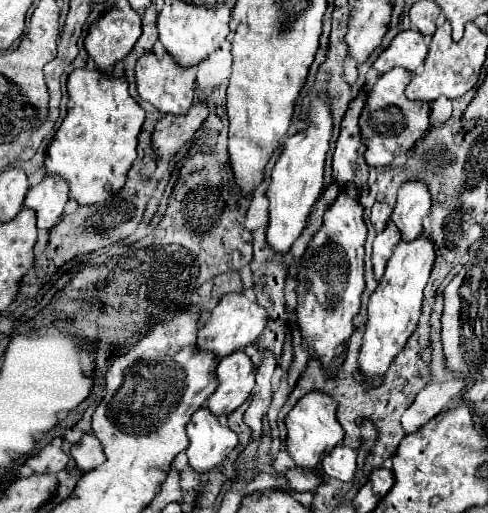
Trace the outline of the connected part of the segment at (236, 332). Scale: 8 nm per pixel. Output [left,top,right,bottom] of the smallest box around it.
[197,294,267,358]

